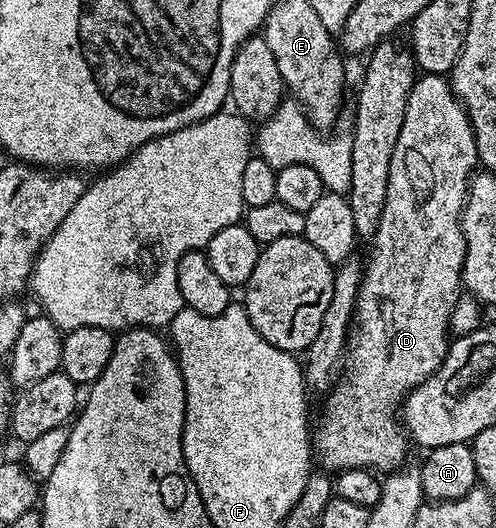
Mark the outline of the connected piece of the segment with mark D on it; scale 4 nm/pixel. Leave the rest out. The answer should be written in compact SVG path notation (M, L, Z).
M421 75L410 90L410 98L406 98L406 118L402 118L402 130L398 133L398 146L394 146L394 158L390 158L390 182L386 186L386 206L382 206L382 218L378 222L378 230L372 235L370 247L372 253L362 268L360 289L356 294L354 311L354 330L349 331L346 339L346 351L342 361L342 375L338 383L327 393L328 401L324 404L324 417L320 420L320 429L311 433L314 460L321 469L337 474L351 468L365 468L376 474L391 474L405 463L408 456L410 437L398 413L402 408L404 397L408 396L430 374L438 370L438 366L446 358L450 343L448 323L454 314L454 306L460 301L464 282L464 259L466 258L466 238L462 230L462 214L464 203L468 200L468 186L477 171L478 157L476 154L476 139L472 133L472 121L468 119L460 99L452 93L451 83L444 76Z

